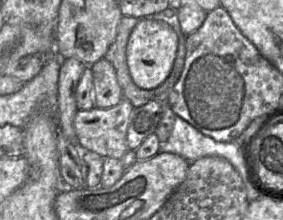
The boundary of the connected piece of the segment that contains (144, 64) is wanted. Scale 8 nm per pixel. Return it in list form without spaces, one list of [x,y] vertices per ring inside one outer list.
[[[141,19],[129,37],[126,49],[127,65],[134,83],[145,90],[155,89],[169,76],[178,49],[178,34],[167,23]]]

